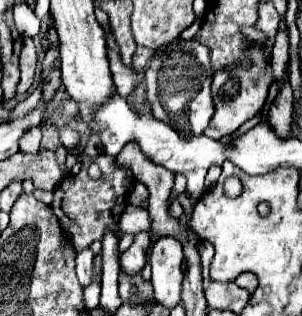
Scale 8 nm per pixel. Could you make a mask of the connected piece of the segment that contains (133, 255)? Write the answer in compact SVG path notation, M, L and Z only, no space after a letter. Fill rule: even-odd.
M138 232L136 234L136 240L134 244L130 246L130 250L126 250L120 258L120 264L122 264L122 270L128 274L128 276L136 276L142 272L142 268L146 266L146 252L148 252L148 234L146 232Z

